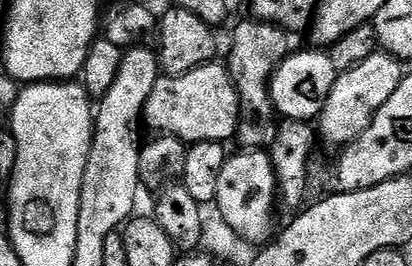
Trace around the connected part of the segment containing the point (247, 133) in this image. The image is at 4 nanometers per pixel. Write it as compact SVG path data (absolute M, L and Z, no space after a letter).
M250 22L236 25L231 35L231 48L227 51L225 70L237 100L237 143L243 149L263 149L272 142L277 130L277 112L271 106L271 75L288 54L289 39L276 28Z

